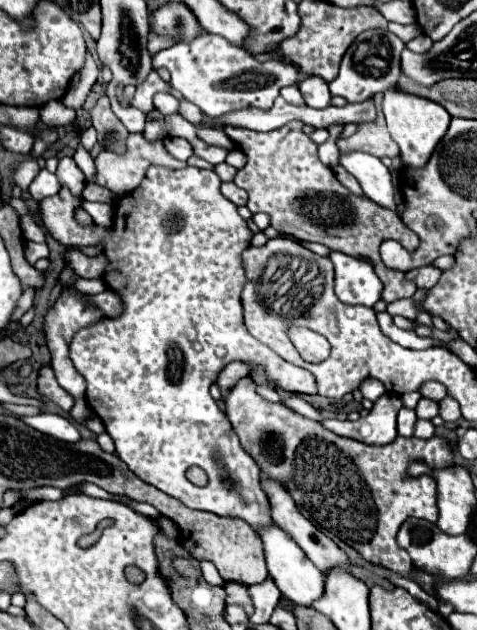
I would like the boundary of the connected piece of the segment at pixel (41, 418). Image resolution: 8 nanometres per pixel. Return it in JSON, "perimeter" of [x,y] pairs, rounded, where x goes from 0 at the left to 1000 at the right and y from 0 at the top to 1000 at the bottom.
{"perimeter":[[[86,656],[78,662],[40,662],[40,665],[52,668],[52,675],[61,675],[94,690],[107,690],[115,697],[140,700],[140,703],[161,703],[170,697],[170,687],[153,675],[149,665],[115,659],[115,656]]]}

